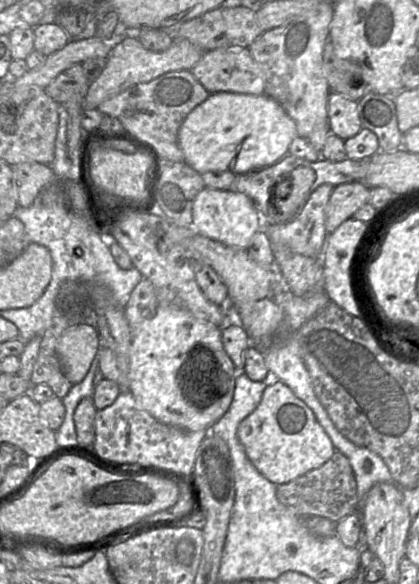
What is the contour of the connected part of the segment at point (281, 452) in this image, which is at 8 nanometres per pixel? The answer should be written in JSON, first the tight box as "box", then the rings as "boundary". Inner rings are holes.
{"box":[237,380,335,486],"boundary":[[[281,380],[264,389],[257,408],[240,422],[237,438],[253,466],[275,486],[321,467],[335,452],[312,410]]]}

